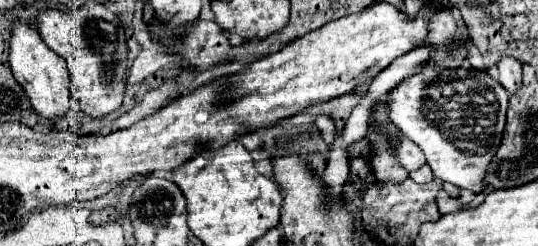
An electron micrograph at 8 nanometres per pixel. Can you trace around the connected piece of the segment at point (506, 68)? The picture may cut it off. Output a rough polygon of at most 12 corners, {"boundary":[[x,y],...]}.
{"boundary":[[512,57],[498,63],[500,85],[510,95],[522,85],[522,65]]}

